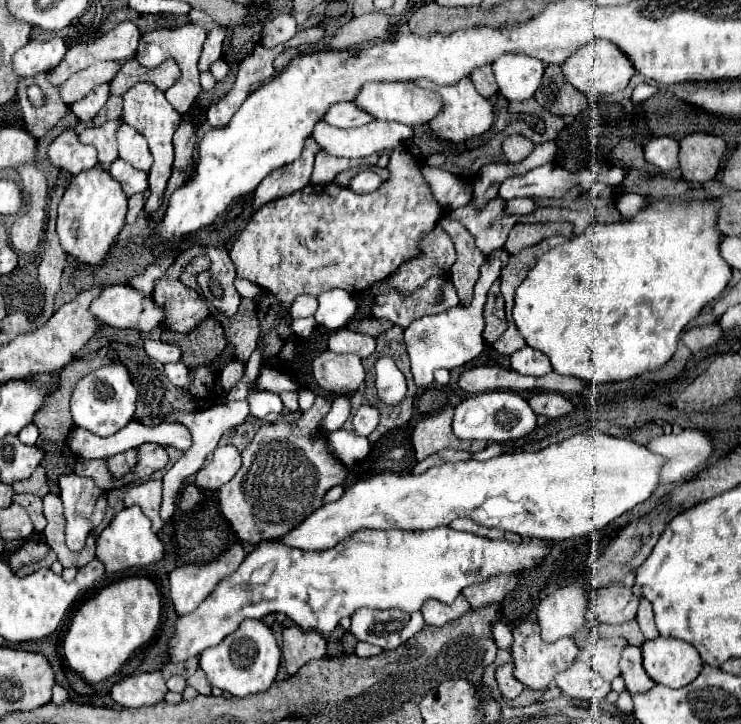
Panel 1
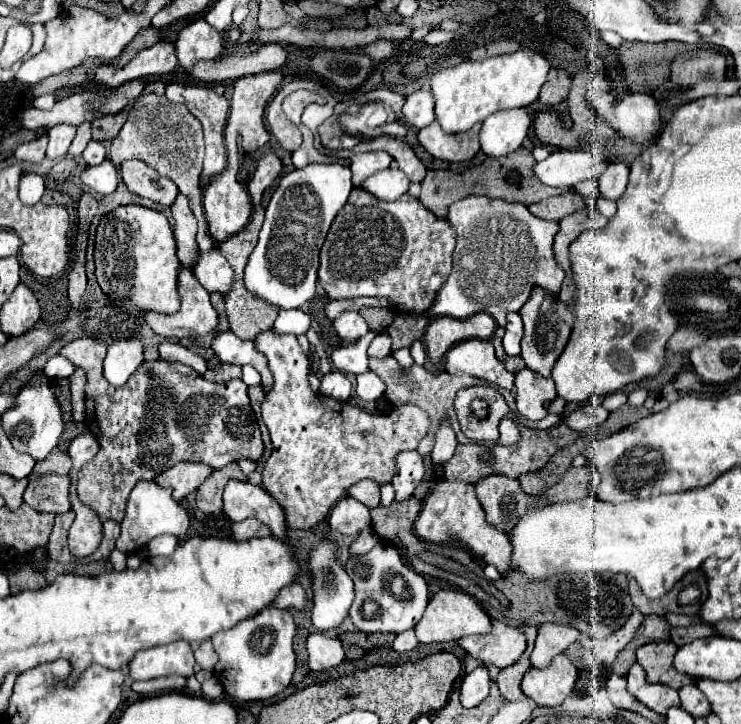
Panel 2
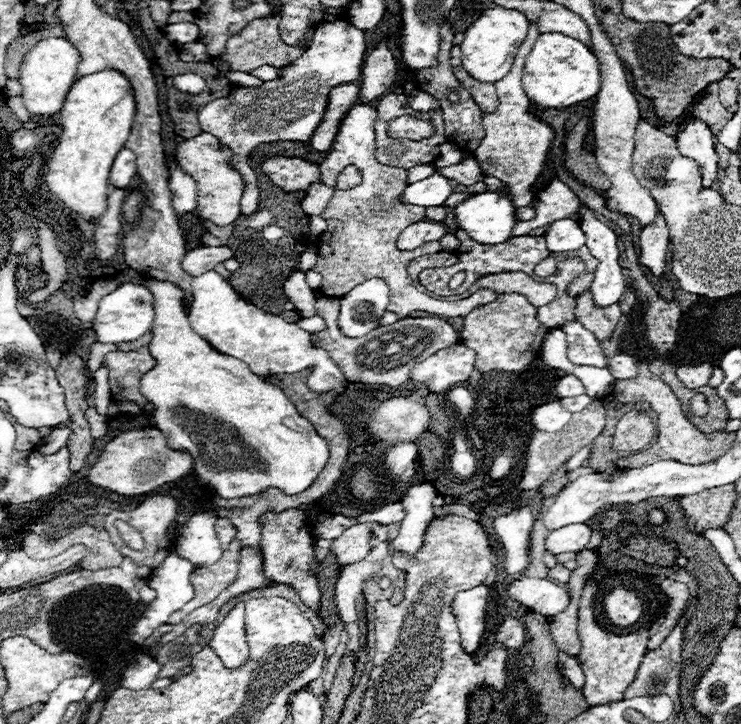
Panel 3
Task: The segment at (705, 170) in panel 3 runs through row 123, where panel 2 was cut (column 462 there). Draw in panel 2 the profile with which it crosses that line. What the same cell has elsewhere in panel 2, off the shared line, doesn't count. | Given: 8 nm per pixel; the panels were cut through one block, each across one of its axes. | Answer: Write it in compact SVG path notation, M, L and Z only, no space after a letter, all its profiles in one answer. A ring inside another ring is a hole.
M484 666L472 670L470 674L464 676L462 680L462 686L460 686L460 700L466 708L470 706L478 706L490 692L490 674Z

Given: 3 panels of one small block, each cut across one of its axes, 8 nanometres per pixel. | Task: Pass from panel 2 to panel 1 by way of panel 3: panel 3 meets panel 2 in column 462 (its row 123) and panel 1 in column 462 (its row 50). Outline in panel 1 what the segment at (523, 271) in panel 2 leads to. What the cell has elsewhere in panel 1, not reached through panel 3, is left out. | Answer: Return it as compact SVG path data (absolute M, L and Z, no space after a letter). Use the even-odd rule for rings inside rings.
M486 258L484 266L480 268L478 284L474 286L474 298L468 306L458 304L458 306L450 308L450 312L442 312L442 314L434 314L434 316L422 316L422 318L414 320L404 330L410 366L412 366L414 382L418 386L430 386L434 382L434 370L438 370L438 368L446 368L446 370L460 368L466 362L474 360L484 350L484 338L482 338L484 316L482 316L482 310L484 310L486 294L488 294L490 286L500 276L500 268L502 268L502 262L498 258L494 258L494 260Z

